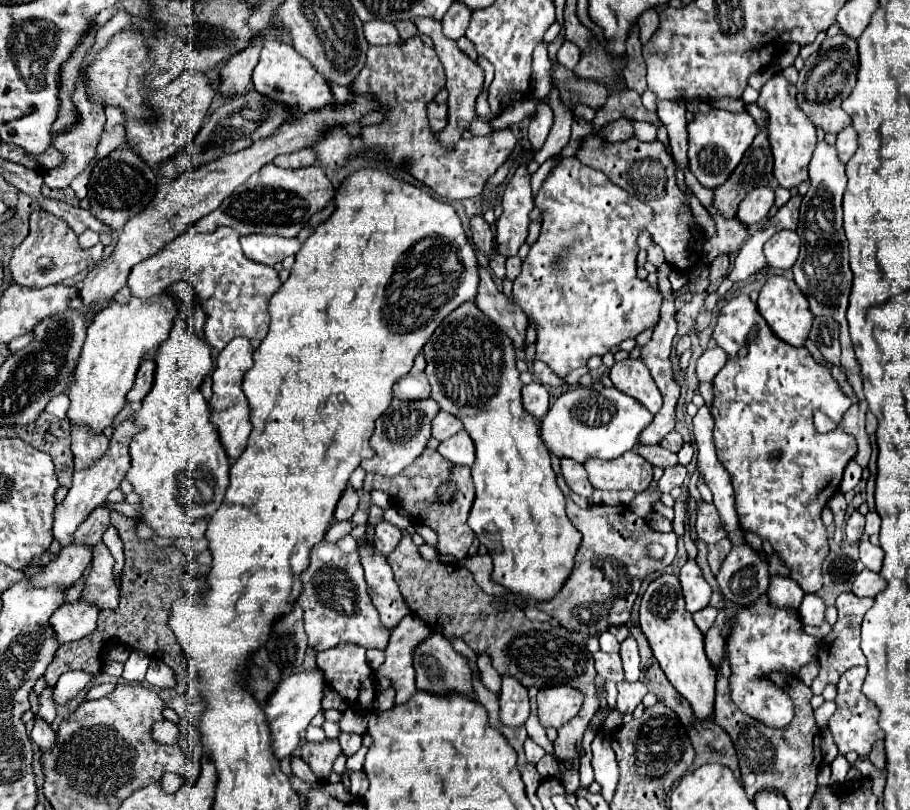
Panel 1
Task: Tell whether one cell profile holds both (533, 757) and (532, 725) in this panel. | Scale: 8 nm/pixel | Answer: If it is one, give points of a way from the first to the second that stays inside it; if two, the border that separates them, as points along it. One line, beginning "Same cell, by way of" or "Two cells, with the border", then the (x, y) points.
Two cells, with the border (528, 738), (533, 740), (536, 744), (539, 744), (546, 751), (546, 754)

